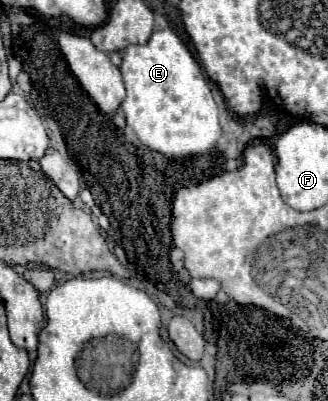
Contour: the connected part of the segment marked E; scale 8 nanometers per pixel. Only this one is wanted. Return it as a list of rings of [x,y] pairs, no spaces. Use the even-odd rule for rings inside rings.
[[[171,29],[153,31],[145,45],[129,45],[121,63],[127,97],[123,113],[139,141],[169,159],[203,155],[221,137],[219,109],[201,67]]]

